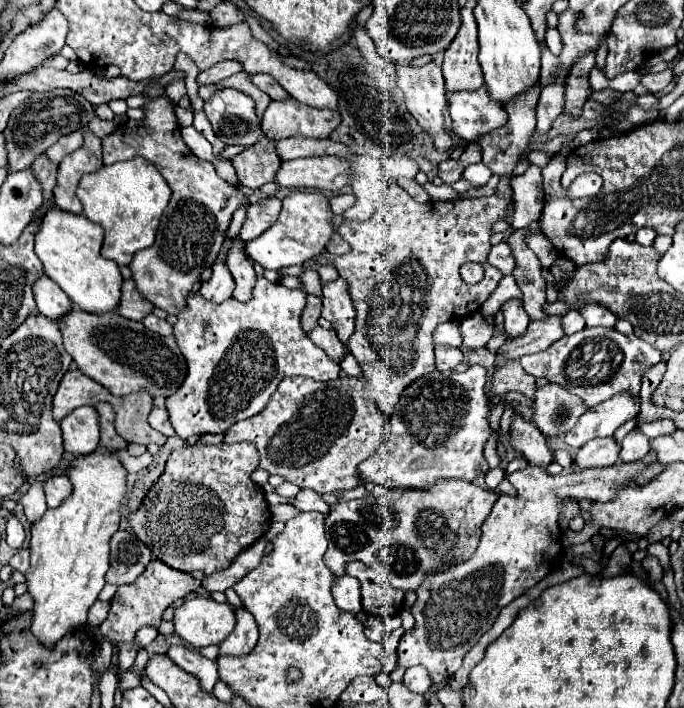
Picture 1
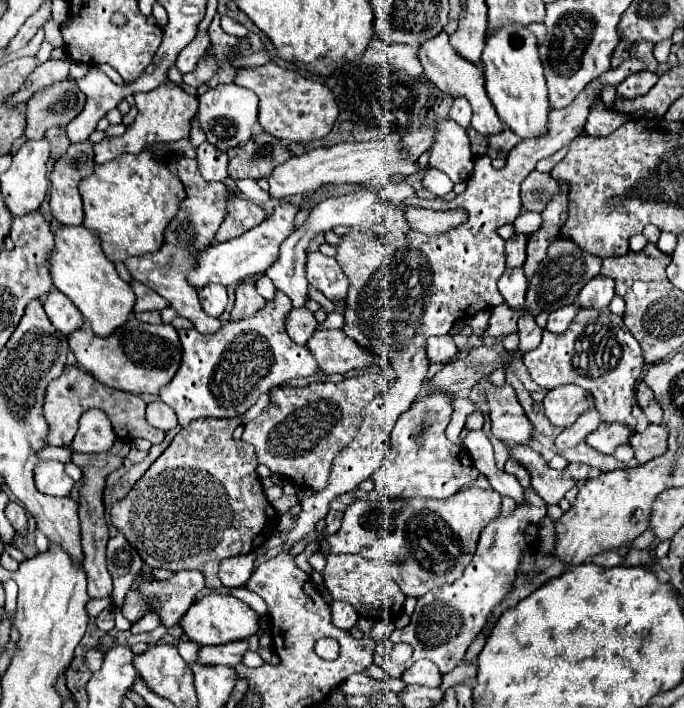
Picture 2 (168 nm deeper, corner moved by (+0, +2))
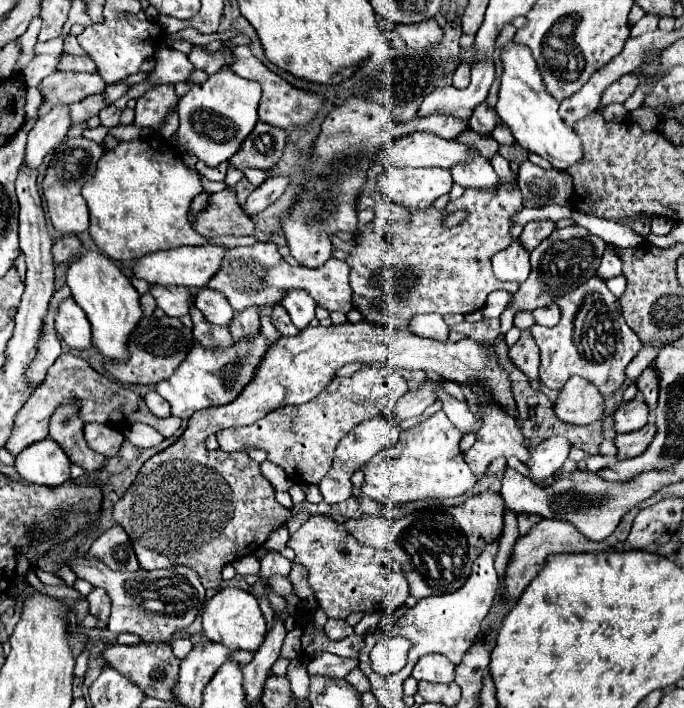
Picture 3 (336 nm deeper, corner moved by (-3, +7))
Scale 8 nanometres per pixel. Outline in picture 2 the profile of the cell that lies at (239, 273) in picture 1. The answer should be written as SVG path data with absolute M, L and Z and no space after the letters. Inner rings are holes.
M239 281L235 285L235 305L231 311L231 319L251 317L251 313L257 313L263 305L265 305L265 299L257 293L255 283Z

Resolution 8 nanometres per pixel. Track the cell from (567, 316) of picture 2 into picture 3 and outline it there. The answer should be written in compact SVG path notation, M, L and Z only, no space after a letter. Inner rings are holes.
M550 304L550 306L544 306L544 308L536 308L532 310L532 316L534 316L534 322L540 324L540 326L556 326L558 320L560 320L560 310L556 308L556 304Z

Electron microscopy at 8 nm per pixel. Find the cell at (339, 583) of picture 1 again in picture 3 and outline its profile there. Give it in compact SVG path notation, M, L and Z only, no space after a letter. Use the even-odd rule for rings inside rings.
M328 620L324 632L326 632L326 636L328 636L330 640L336 642L336 640L342 640L342 638L354 634L354 628L348 626L344 620Z

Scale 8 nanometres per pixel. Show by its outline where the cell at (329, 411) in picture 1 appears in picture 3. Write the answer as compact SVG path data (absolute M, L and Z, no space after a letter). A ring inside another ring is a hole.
M384 364L362 366L350 378L334 378L326 390L314 400L302 406L284 406L268 416L256 420L250 426L226 428L216 432L220 448L224 452L236 452L244 448L264 448L268 460L284 468L286 476L298 484L320 484L328 474L338 442L360 422L374 418L382 408L396 404L406 394L408 386L400 372Z

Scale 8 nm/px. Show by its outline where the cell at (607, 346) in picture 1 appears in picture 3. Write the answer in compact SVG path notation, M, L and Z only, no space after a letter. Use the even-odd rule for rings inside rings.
M596 274L580 284L576 290L560 296L556 306L562 312L562 318L556 326L532 326L536 346L540 348L540 382L552 390L560 390L570 376L582 376L588 382L596 384L602 396L610 398L616 390L622 388L626 376L624 370L632 358L642 350L642 340L628 328L622 318L618 298L608 290L606 282ZM582 306L582 326L576 326L576 314Z

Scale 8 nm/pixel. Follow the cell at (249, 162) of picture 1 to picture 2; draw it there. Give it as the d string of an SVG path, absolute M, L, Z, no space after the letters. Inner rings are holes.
M269 133L253 135L245 145L229 149L229 177L233 179L263 179L269 177L271 169L291 157L281 141L273 139Z

